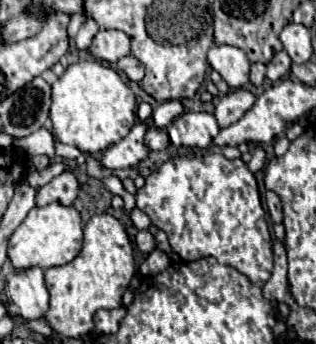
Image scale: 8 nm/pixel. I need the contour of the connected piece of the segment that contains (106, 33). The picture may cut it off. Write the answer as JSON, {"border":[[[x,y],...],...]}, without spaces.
{"border":[[[103,29],[95,35],[91,53],[101,61],[115,63],[121,57],[129,55],[129,37],[117,29]]]}

